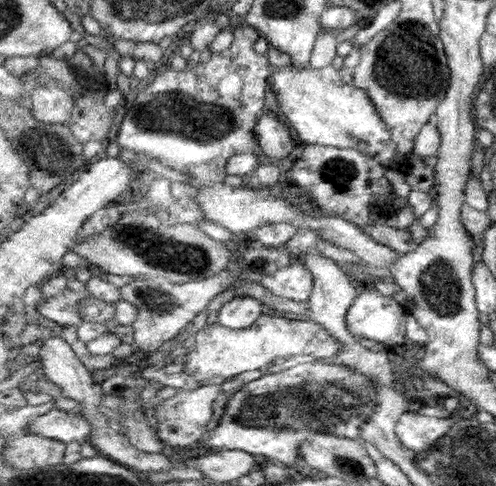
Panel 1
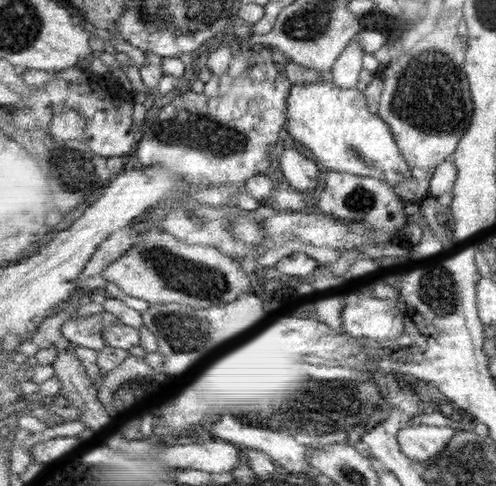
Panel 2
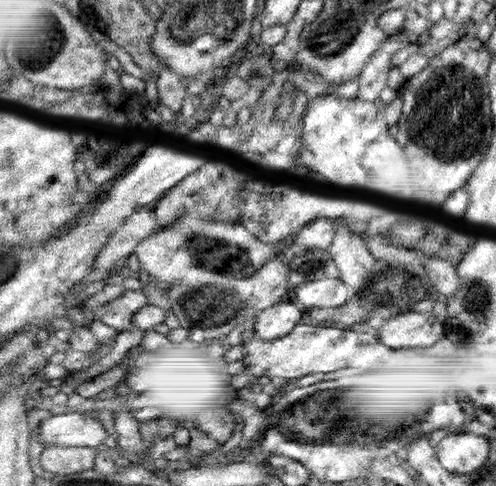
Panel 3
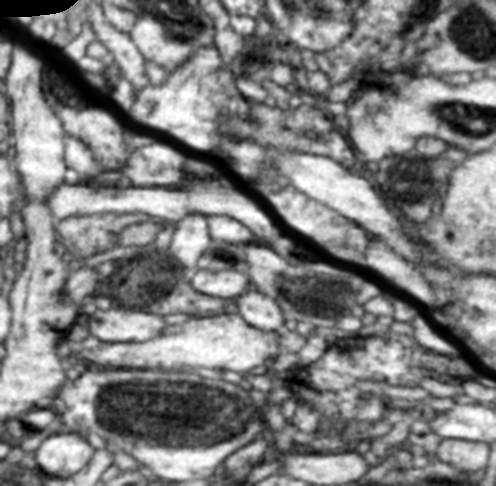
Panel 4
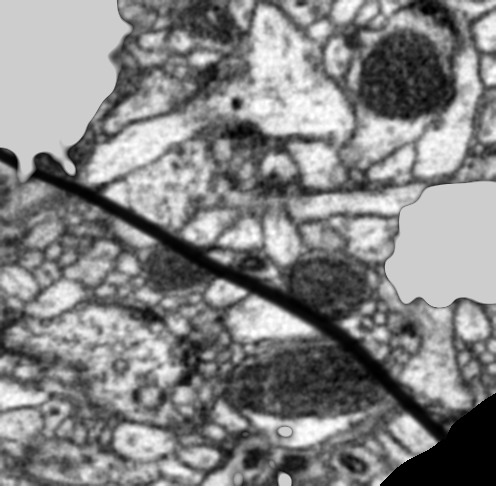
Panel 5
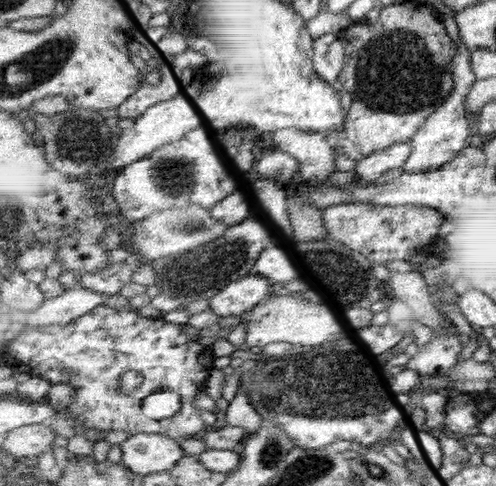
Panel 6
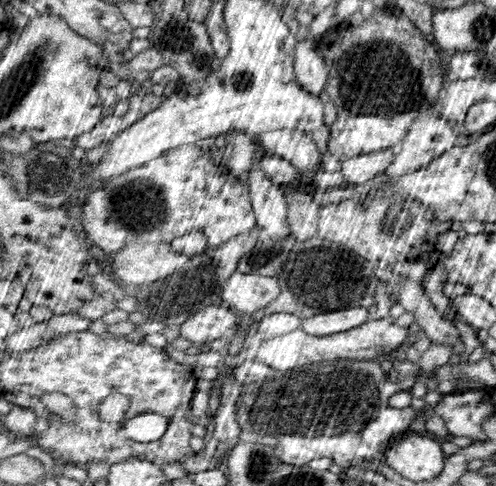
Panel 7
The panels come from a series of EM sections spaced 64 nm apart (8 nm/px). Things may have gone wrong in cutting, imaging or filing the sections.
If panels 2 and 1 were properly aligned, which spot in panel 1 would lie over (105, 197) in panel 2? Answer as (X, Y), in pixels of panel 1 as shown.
(86, 180)

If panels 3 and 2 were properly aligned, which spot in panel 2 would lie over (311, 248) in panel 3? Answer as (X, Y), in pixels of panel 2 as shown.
(289, 275)

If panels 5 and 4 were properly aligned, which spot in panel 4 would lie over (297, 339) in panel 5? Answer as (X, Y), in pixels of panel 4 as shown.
(190, 371)

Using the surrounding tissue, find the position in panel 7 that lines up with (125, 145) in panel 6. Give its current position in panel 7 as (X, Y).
(90, 176)

